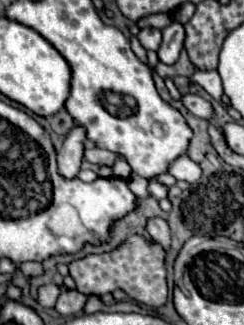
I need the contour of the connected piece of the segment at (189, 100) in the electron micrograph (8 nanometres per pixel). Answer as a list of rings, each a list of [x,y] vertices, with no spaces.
[[[183,94],[181,96],[181,102],[183,102],[183,106],[191,112],[191,114],[195,114],[195,116],[199,116],[199,118],[211,118],[213,116],[213,108],[211,108],[211,104],[207,102],[207,100],[203,100],[201,96],[195,96],[195,94]]]

